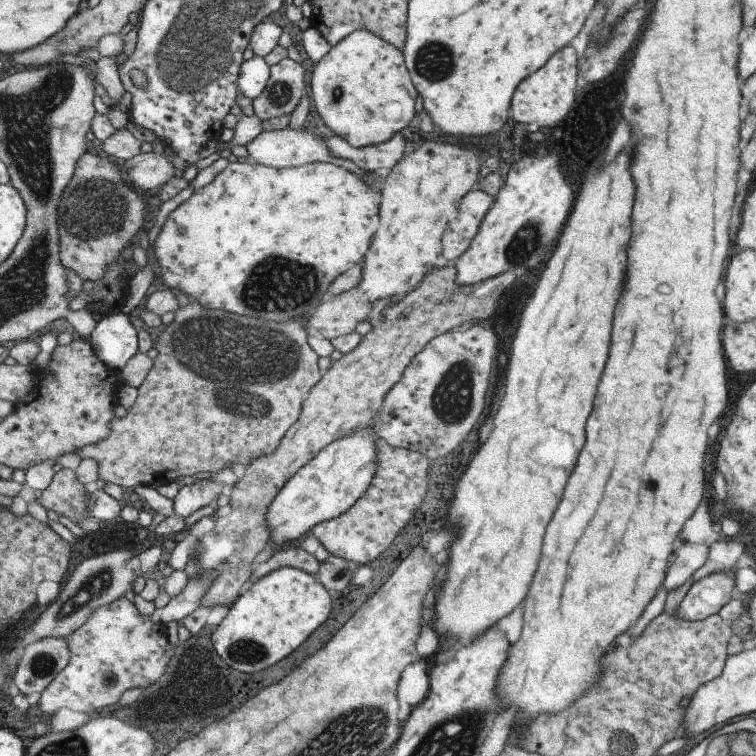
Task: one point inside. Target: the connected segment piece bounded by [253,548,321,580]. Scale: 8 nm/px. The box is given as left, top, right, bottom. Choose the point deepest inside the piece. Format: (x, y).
(292, 557)

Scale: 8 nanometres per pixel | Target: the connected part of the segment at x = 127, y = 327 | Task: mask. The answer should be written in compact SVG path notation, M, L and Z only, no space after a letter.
M123 312L107 314L101 318L101 322L97 322L97 328L89 338L95 352L107 366L125 370L125 366L139 354L139 330L135 328L137 326L133 326Z

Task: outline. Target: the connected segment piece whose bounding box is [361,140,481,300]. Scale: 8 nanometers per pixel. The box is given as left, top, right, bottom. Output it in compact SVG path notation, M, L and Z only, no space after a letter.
M423 140L413 152L407 152L389 172L385 172L385 184L383 184L383 202L381 202L381 228L375 236L375 244L371 244L371 252L367 252L365 266L367 268L365 280L361 286L365 288L367 296L371 300L385 300L391 296L399 296L399 300L405 294L411 294L419 280L425 278L427 270L435 264L437 256L441 254L441 232L451 224L449 220L455 216L457 206L461 198L473 188L479 186L479 150L475 146L463 146L463 144L449 144L449 142L435 142L435 140Z

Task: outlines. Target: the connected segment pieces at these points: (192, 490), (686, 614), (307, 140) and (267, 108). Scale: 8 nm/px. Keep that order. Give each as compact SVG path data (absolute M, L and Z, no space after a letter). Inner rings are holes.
M201 480L201 482L195 482L191 486L183 486L181 492L177 494L177 498L173 500L175 516L187 518L193 512L205 508L213 498L211 486L213 486L213 480Z
M731 568L727 572L713 572L693 582L677 608L677 616L691 622L701 622L715 616L729 604L729 598L735 596L735 574L735 568Z
M313 128L313 130L279 130L279 132L261 132L253 142L249 142L245 146L249 150L249 156L263 164L263 166L277 166L277 168L285 168L285 166L311 166L311 164L339 164L347 170L351 170L357 178L367 176L369 172L361 170L355 162L339 158L331 152L329 144L325 138L321 138L321 134ZM315 132L315 134L313 134Z
M283 60L271 68L271 80L267 90L253 102L255 116L271 120L277 116L291 116L301 98L307 96L307 70L295 60Z

